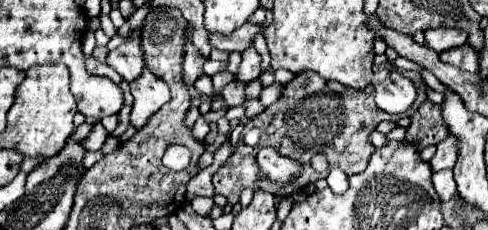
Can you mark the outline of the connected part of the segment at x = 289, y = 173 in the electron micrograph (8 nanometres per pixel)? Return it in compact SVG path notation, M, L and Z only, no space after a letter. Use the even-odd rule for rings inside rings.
M262 148L258 152L256 164L258 164L262 176L276 184L288 184L304 168L298 160L286 158L282 154L278 154L274 148Z

